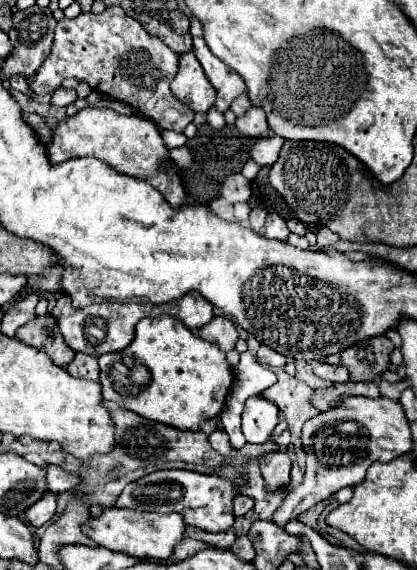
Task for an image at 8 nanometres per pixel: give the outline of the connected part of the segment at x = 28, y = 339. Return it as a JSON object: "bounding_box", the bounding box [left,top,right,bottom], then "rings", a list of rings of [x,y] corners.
{"bounding_box":[16,314,74,366],"rings":[[[52,314],[36,316],[16,332],[16,338],[28,346],[44,350],[58,366],[66,366],[74,358],[74,352],[64,342],[64,336],[60,334]]]}

